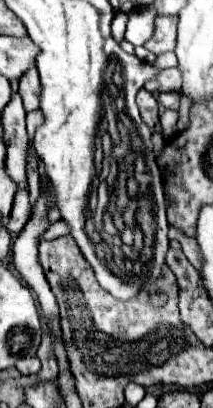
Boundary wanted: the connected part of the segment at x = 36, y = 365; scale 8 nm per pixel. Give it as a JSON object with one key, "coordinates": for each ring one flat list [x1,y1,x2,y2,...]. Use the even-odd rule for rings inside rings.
{"coordinates":[[26,357,26,359,20,359,16,363,16,369,22,373,22,375,34,375,40,371,40,359,38,357]]}

